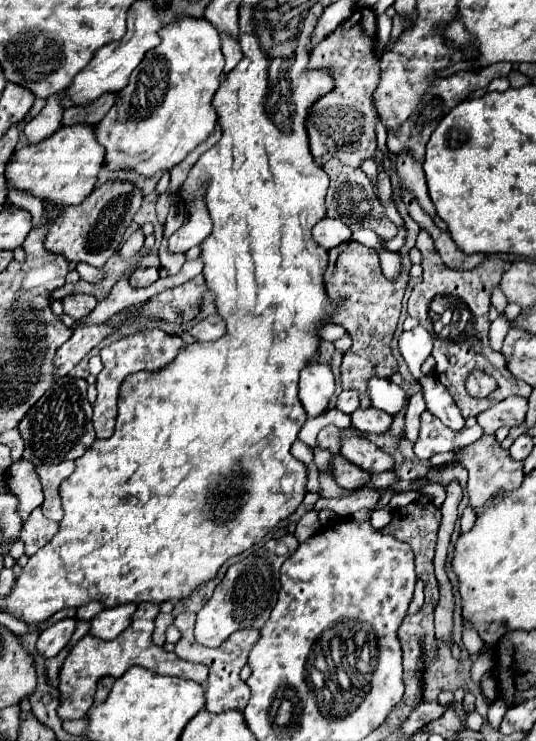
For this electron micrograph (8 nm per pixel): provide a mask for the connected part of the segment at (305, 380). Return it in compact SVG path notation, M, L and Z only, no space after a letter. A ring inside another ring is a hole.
M309 362L299 376L299 400L309 418L321 416L333 396L333 372L327 362Z

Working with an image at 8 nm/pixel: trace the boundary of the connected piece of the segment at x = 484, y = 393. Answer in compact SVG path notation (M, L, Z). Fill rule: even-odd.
M471 370L465 384L467 384L469 396L473 396L473 398L487 398L497 388L495 380L483 370Z

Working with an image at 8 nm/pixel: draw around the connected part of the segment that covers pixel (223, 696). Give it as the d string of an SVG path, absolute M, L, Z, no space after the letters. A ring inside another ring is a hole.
M183 612L175 618L175 626L181 632L181 640L175 646L175 654L187 662L199 662L205 664L209 668L209 680L205 686L205 708L213 714L225 712L225 710L239 710L243 712L247 702L249 702L249 690L247 684L239 678L241 668L247 664L247 650L257 642L257 630L239 630L235 634L229 636L227 642L223 642L219 648L207 648L195 642L193 636L193 626L195 626L195 614L191 612Z

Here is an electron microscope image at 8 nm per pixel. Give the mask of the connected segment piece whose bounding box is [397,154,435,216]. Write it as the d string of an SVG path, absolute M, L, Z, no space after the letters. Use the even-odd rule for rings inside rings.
M399 154L397 156L397 174L399 174L403 186L415 194L421 208L429 216L435 216L435 206L431 206L431 200L427 194L427 182L425 182L423 166L419 162L415 162L409 154Z

